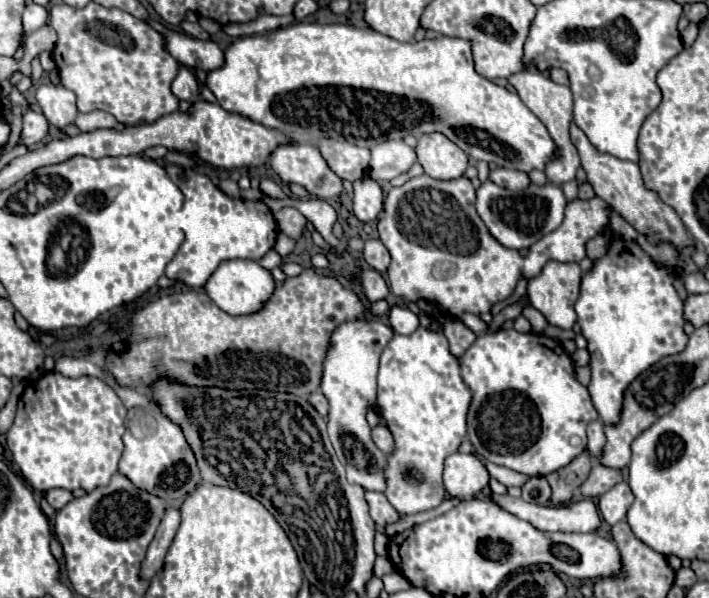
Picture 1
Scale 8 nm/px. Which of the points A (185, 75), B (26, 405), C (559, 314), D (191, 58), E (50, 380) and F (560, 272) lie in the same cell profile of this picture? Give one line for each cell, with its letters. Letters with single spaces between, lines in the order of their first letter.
A
B E
C F
D

